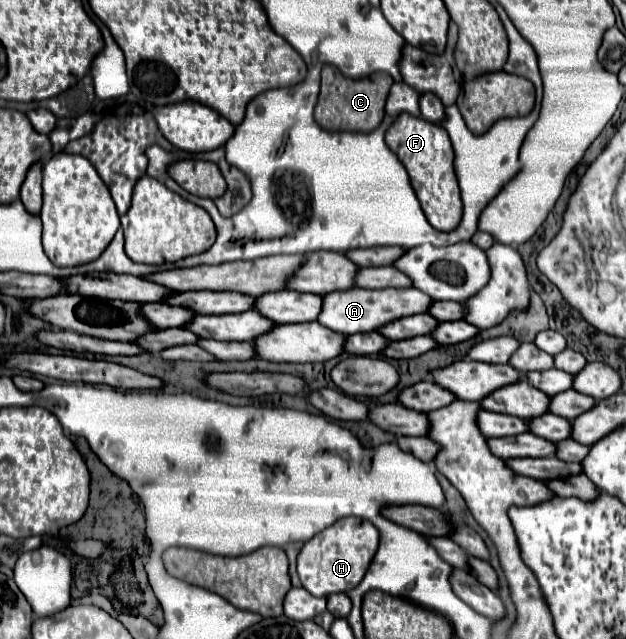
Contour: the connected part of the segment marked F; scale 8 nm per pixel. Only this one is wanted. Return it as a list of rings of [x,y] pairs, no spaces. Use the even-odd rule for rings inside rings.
[[[401,113],[387,129],[385,143],[405,165],[427,221],[439,231],[455,229],[461,221],[463,205],[461,205],[459,185],[453,171],[453,147],[447,131],[437,123],[427,123],[423,117]]]

